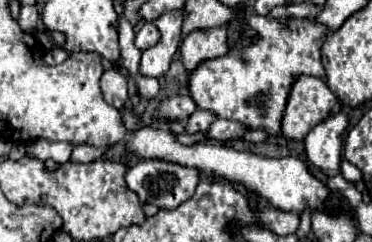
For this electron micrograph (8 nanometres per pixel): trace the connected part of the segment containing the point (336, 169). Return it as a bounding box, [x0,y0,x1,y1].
[304,113,346,177]

